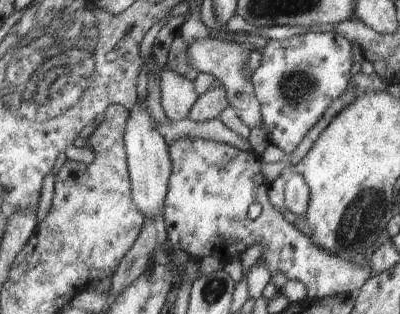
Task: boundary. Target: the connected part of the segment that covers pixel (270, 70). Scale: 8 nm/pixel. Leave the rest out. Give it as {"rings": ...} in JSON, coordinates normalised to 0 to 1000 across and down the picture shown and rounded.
{"rings":[[[835,99],[778,102],[718,124],[675,124],[653,156],[650,207],[628,232],[628,271],[648,325],[648,360],[668,408],[668,452],[690,462],[710,490],[725,490],[810,347],[865,280],[880,210],[878,140]]]}

